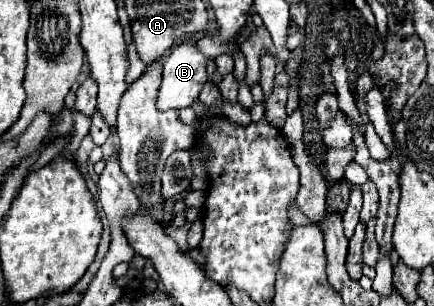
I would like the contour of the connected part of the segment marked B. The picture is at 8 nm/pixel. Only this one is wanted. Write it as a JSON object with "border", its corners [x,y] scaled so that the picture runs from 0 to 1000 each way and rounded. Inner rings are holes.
{"border":[[[429,127],[406,147],[378,199],[378,265],[364,297],[364,356],[387,363],[438,350],[479,265],[479,206],[484,186],[456,160],[447,127]]]}

